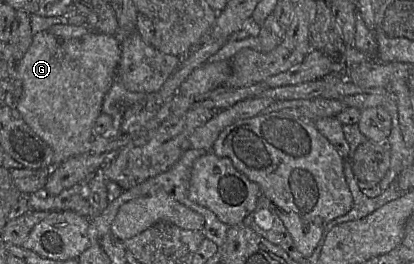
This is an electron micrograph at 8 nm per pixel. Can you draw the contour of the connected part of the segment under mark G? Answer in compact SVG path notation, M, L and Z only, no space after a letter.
M48 31L33 36L24 57L17 63L17 74L23 93L16 106L24 122L54 152L54 166L65 160L89 152L92 129L102 113L105 95L115 81L120 60L120 42L117 37L90 31L78 39L59 41Z

